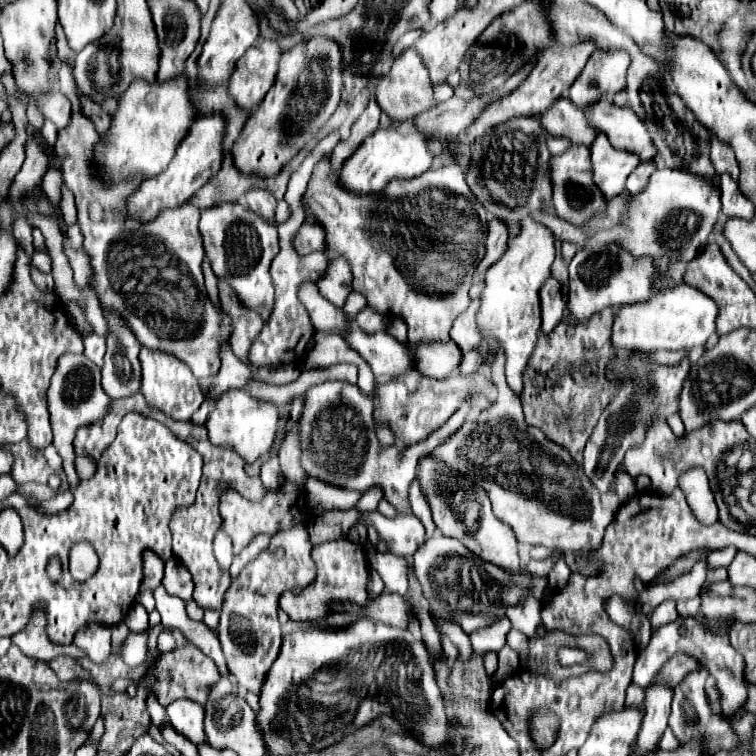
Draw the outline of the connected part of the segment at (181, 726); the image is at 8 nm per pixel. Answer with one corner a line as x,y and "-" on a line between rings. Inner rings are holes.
185,698
175,700
167,706
167,716
171,726
183,736
187,736
191,742
201,744
205,740
205,732
203,732
205,710
201,704
193,700
185,700

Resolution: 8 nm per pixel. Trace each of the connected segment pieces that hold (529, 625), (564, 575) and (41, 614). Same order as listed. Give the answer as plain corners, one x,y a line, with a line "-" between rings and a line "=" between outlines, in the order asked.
525,598
517,608
507,610
507,616
513,624
513,628
523,630
527,636
539,636
539,628
545,630
541,622
541,602
535,598
=
559,558
547,578
549,578
549,584
551,584
555,590
563,590
563,588
567,586
567,582
569,582
569,576
571,576
569,566
565,566
565,560
=
37,604
35,614
31,618
31,622
27,624
25,630
17,632
11,636
11,642
15,646
19,646
27,656
39,658
39,660
53,660
55,656
67,655
72,658
79,659
87,654
75,644
61,645
51,642
46,634
47,614
45,614
45,606

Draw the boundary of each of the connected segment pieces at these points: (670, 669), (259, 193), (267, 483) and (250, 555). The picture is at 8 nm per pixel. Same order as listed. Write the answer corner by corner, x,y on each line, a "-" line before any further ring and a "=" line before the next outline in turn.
675,654
671,660
667,660
667,664
653,678
653,682
667,680
671,686
677,686
685,678
685,674
699,668
701,668
701,662
697,662
697,658
689,658
689,654
=
253,190
247,196
247,206
255,212
261,214
261,218
265,218
267,222
275,222
275,208
277,208
277,200
273,198
273,194
269,190
=
273,454
271,458
262,466
260,472
260,478
263,482
263,486
267,488
267,491
275,490
281,484
281,473
278,455
=
259,534
255,536
253,540
239,552
238,555
234,556
229,572
231,577
236,578
240,574
241,570
249,563
253,562
253,558
265,550
265,546
269,544
269,536
267,534

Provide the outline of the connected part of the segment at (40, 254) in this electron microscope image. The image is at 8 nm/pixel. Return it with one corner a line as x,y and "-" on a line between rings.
35,250
33,254
33,260
31,260
41,272
51,272
51,256
43,250

